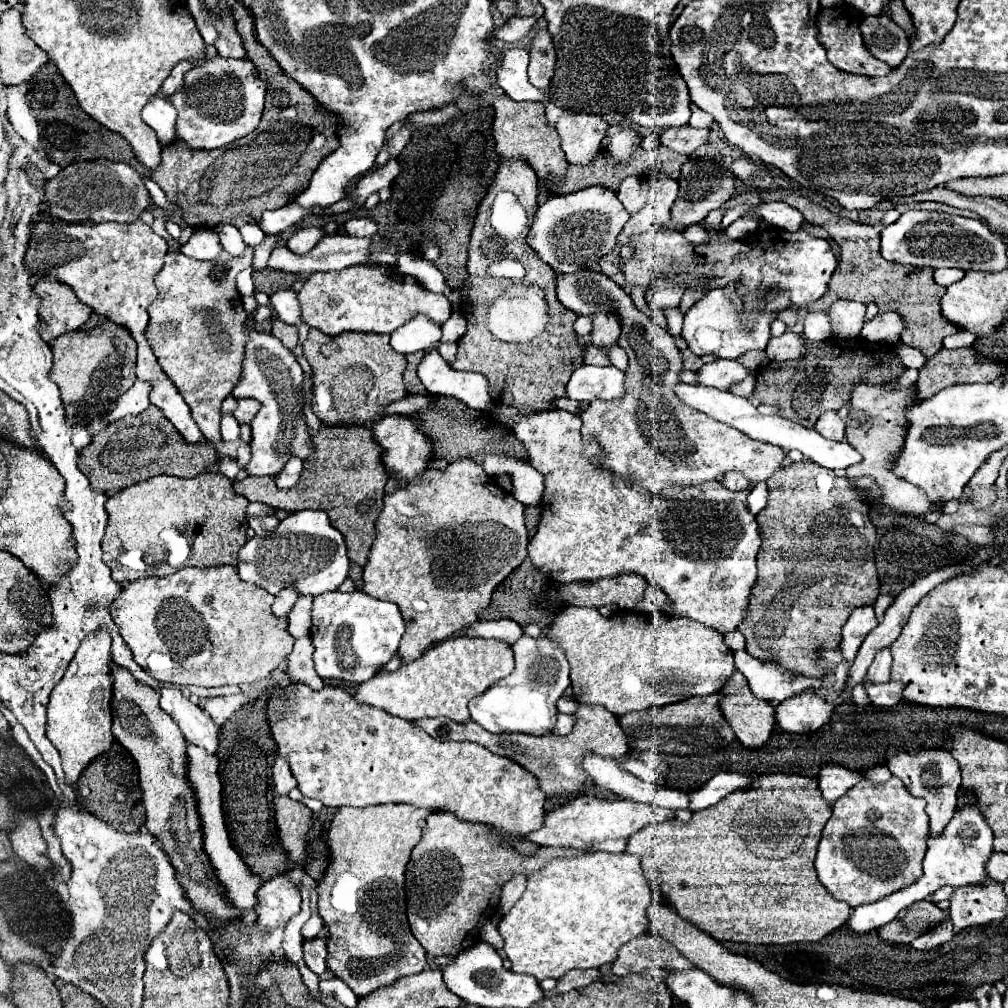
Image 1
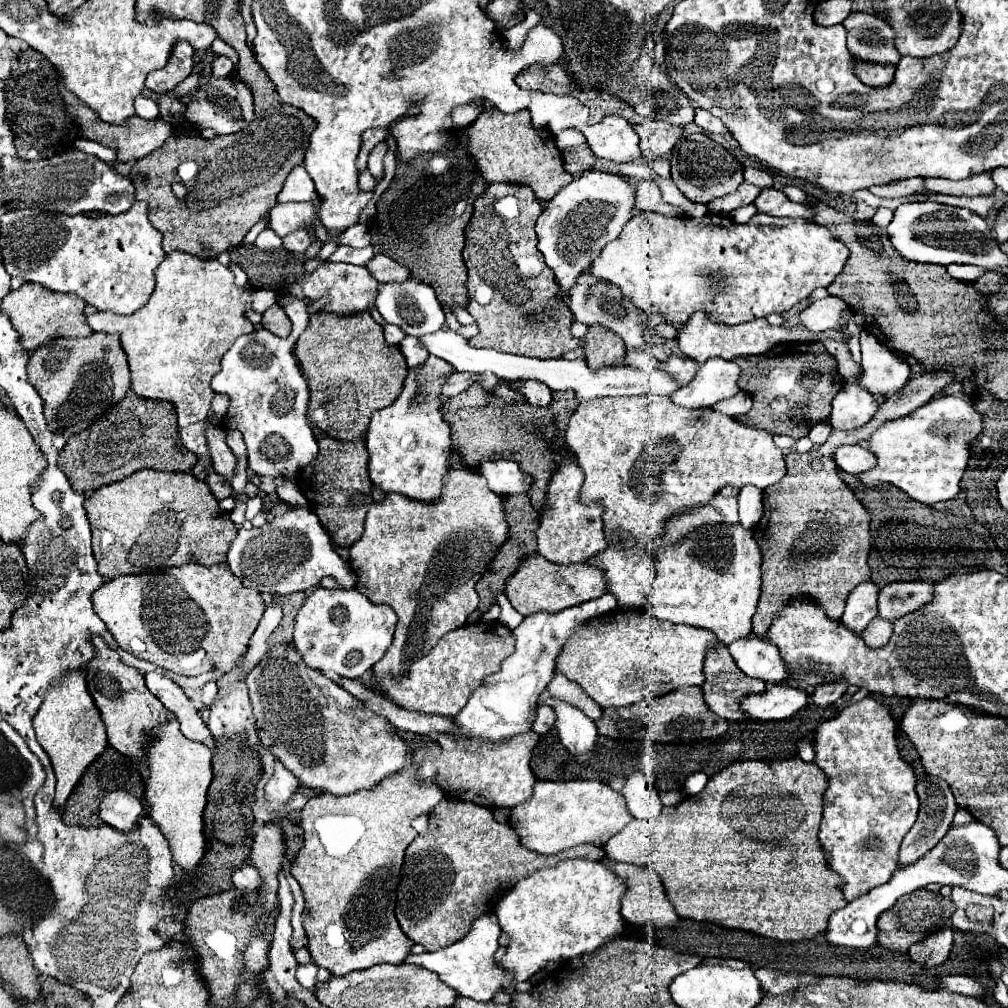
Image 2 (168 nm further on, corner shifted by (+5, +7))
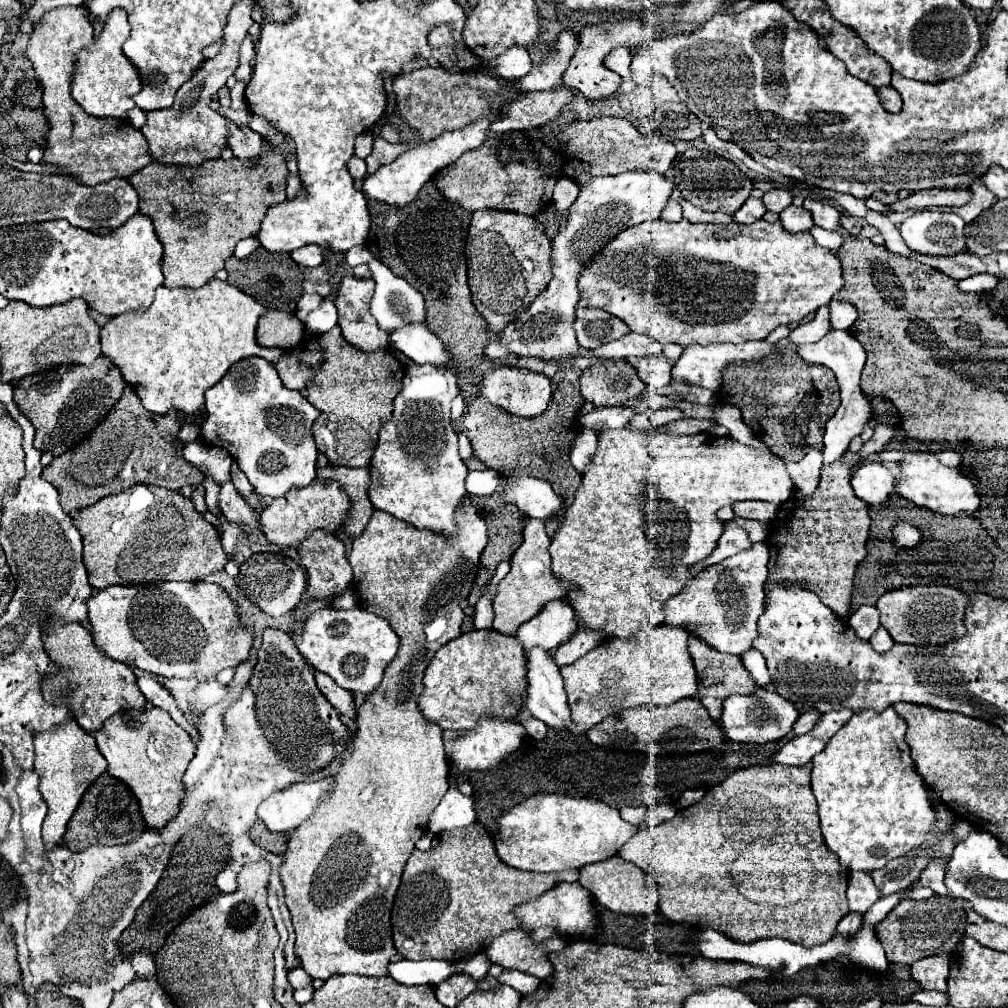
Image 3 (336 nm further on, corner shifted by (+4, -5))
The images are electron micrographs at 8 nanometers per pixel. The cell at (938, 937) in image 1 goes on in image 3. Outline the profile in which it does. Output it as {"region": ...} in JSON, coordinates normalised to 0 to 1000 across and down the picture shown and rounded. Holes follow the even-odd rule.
{"region":[[[928,947],[912,951],[904,957],[906,971],[916,981],[928,981],[928,983],[939,983],[939,965],[943,959],[941,947]]]}

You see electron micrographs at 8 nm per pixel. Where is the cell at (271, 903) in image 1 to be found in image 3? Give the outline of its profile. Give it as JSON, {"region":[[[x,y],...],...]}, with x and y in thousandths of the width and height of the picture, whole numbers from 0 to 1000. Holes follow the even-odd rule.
{"region":[[[227,858],[221,860],[221,864],[217,864],[213,870],[213,878],[217,880],[219,886],[229,886],[229,882],[233,882],[233,874],[235,874],[235,866]]]}

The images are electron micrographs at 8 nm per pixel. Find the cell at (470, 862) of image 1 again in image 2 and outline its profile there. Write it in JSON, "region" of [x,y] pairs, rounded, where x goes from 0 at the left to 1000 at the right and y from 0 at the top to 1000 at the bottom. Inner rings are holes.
{"region":[[[438,795],[427,807],[425,824],[415,828],[403,842],[393,910],[411,936],[421,938],[423,943],[435,943],[462,930],[468,914],[490,904],[496,890],[518,870],[567,850],[597,852],[599,842],[581,836],[552,848],[528,846],[516,838],[512,824],[504,816],[490,813],[484,801],[462,795]]]}

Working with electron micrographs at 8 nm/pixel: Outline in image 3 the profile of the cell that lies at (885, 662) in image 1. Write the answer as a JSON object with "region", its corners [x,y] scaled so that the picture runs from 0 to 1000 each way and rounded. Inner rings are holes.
{"region":[[[872,622],[872,624],[866,628],[866,632],[862,634],[862,638],[864,638],[864,642],[866,642],[868,646],[872,646],[872,648],[882,646],[882,644],[888,640],[886,632],[882,630],[882,626],[880,626],[878,622]]]}

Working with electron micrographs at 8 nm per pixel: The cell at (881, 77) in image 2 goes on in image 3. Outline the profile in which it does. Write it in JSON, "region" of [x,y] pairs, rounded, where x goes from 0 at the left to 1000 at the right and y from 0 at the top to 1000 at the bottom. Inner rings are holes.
{"region":[[[876,86],[870,90],[872,92],[872,98],[876,102],[876,106],[882,110],[882,112],[892,112],[894,106],[896,106],[896,100],[892,96],[892,92],[886,88],[886,86]]]}

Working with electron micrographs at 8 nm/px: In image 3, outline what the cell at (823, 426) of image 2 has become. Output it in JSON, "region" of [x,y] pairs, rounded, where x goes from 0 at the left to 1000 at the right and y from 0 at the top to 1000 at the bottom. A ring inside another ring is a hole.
{"region":[[[805,445],[795,457],[781,459],[781,467],[785,471],[787,483],[795,493],[805,493],[807,487],[813,481],[813,467],[816,461],[816,449],[811,445]]]}

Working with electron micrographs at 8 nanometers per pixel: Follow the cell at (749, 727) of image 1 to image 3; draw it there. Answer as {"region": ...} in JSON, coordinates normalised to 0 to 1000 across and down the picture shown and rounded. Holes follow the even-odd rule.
{"region":[[[684,630],[682,644],[684,644],[684,650],[686,650],[686,654],[689,658],[689,666],[691,666],[691,676],[693,676],[691,689],[695,693],[695,697],[699,699],[699,703],[703,705],[707,715],[713,715],[713,707],[717,703],[717,693],[721,693],[721,688],[745,688],[745,684],[751,682],[749,676],[745,674],[743,666],[737,662],[735,652],[715,648],[689,630]]]}

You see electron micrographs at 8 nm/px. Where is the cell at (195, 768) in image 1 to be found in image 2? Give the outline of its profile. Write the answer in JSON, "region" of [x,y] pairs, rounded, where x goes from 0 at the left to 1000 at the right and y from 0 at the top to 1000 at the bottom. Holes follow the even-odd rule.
{"region":[[[169,713],[149,729],[151,737],[147,743],[147,763],[135,759],[145,775],[145,795],[149,799],[149,811],[167,832],[173,854],[194,870],[196,858],[200,850],[204,850],[206,842],[200,807],[206,795],[204,785],[210,777],[210,747],[204,739],[185,733],[175,713]]]}

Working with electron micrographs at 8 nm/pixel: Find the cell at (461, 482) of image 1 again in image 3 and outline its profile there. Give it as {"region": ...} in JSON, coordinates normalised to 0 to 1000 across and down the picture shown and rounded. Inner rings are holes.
{"region":[[[461,497],[461,503],[455,501],[451,507],[451,519],[453,519],[453,533],[451,535],[441,535],[436,533],[428,527],[416,527],[410,521],[404,521],[402,517],[394,517],[390,511],[382,509],[382,507],[372,507],[368,517],[364,519],[364,523],[360,525],[360,529],[350,535],[350,545],[346,549],[346,559],[350,563],[350,584],[356,588],[356,600],[380,614],[386,616],[386,620],[390,622],[390,626],[396,630],[396,648],[392,652],[392,656],[388,656],[388,660],[382,664],[380,676],[376,680],[376,684],[372,684],[372,688],[368,688],[364,691],[364,695],[354,703],[354,729],[350,735],[350,747],[344,755],[340,755],[340,759],[336,761],[336,767],[332,769],[332,783],[330,787],[324,791],[324,795],[320,795],[316,799],[316,803],[297,820],[287,828],[287,836],[285,836],[285,844],[281,846],[281,856],[277,860],[277,870],[283,882],[283,898],[287,900],[289,906],[289,914],[291,914],[291,922],[295,926],[295,934],[293,934],[293,947],[299,953],[299,959],[311,969],[311,971],[324,971],[328,967],[334,965],[354,965],[354,967],[364,967],[364,969],[376,969],[376,967],[384,967],[384,955],[388,953],[388,949],[392,947],[392,939],[388,934],[388,918],[386,918],[386,910],[388,910],[388,900],[390,900],[390,890],[394,886],[394,880],[398,876],[398,866],[400,860],[404,856],[404,852],[408,850],[414,832],[418,832],[422,828],[424,814],[426,814],[426,807],[436,799],[436,795],[439,793],[439,789],[445,783],[443,777],[443,769],[445,769],[445,761],[443,761],[443,753],[441,753],[441,743],[439,743],[439,733],[438,727],[439,723],[430,717],[424,715],[420,711],[420,707],[414,701],[414,693],[420,688],[420,668],[424,664],[424,660],[428,658],[428,654],[432,652],[434,644],[439,642],[443,636],[451,634],[457,630],[457,618],[459,618],[459,604],[457,598],[461,598],[461,594],[465,592],[467,580],[469,580],[469,572],[471,566],[475,563],[475,551],[483,541],[483,521],[481,517],[473,511],[473,505],[467,497]]]}

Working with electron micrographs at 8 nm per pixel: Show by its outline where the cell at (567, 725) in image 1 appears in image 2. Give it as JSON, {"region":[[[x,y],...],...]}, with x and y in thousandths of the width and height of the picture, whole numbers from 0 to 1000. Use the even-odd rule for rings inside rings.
{"region":[[[536,699],[532,703],[532,713],[530,713],[530,719],[528,719],[528,725],[532,725],[534,729],[542,729],[552,717],[552,707],[548,701],[544,699]]]}

